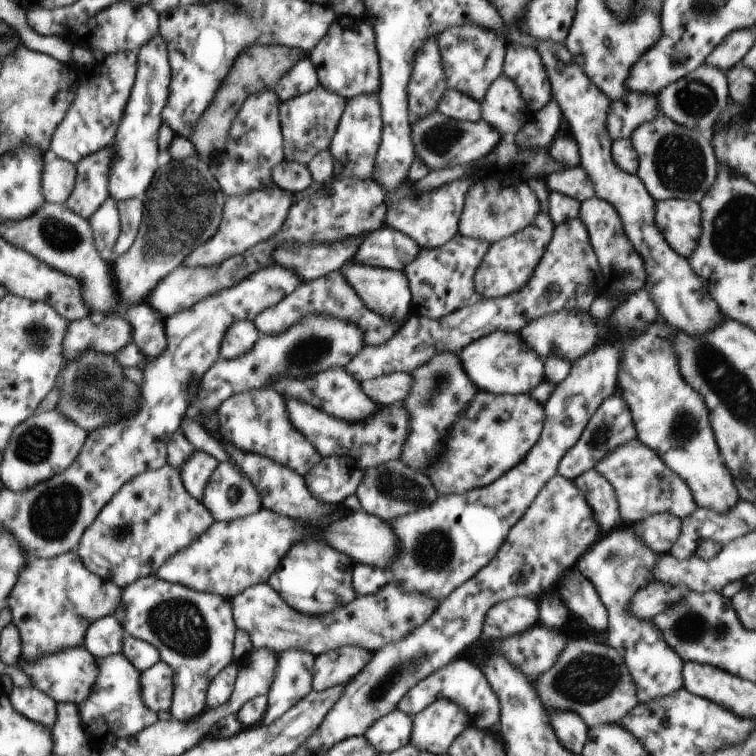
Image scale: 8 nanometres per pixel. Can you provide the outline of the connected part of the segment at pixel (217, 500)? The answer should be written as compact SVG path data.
M232 461L218 464L204 488L201 501L216 522L244 518L263 508L256 488Z

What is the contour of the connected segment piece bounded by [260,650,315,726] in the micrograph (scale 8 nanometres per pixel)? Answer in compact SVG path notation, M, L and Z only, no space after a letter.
M304 650L280 651L274 682L268 691L268 708L260 725L270 726L312 691L315 656Z

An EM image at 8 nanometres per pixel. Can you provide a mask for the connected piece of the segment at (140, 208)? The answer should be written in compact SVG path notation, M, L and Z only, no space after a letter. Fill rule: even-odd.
M128 199L118 202L119 218L122 222L122 232L115 244L117 258L131 250L142 228L142 216L144 216L144 203L142 199Z

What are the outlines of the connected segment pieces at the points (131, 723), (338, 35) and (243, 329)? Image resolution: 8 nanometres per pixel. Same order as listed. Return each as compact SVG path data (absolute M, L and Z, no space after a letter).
M123 654L99 658L100 676L95 692L86 702L78 705L84 732L98 742L106 739L132 737L152 726L159 718L143 699L142 672Z
M339 16L328 34L309 53L318 70L319 84L329 91L349 99L361 94L377 94L380 90L380 56L373 26L363 19Z
M240 320L234 322L228 332L224 334L224 340L220 344L220 359L234 360L242 354L250 352L256 342L260 340L261 333L252 320Z

